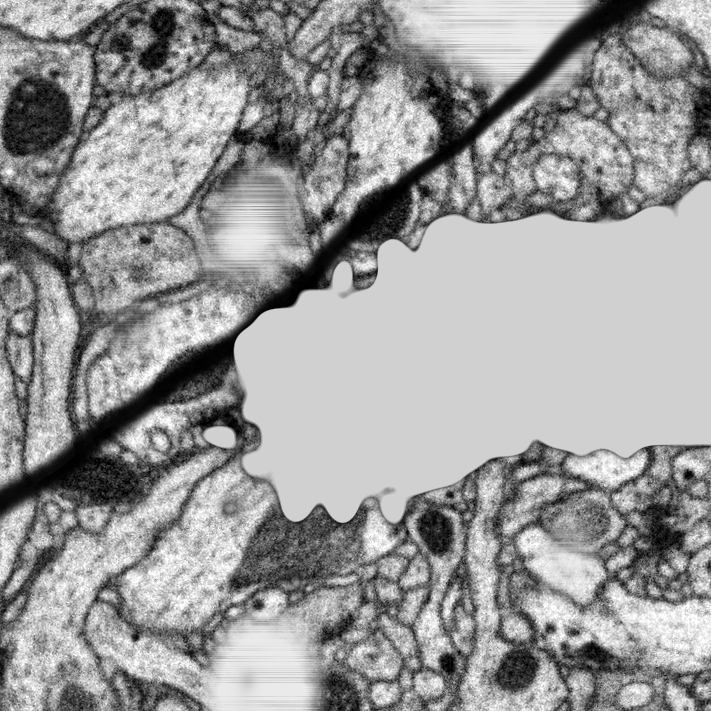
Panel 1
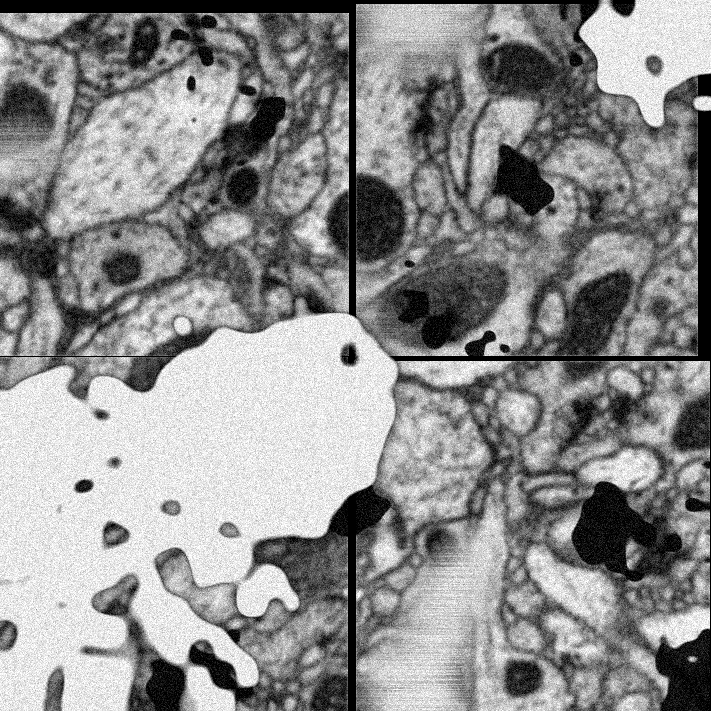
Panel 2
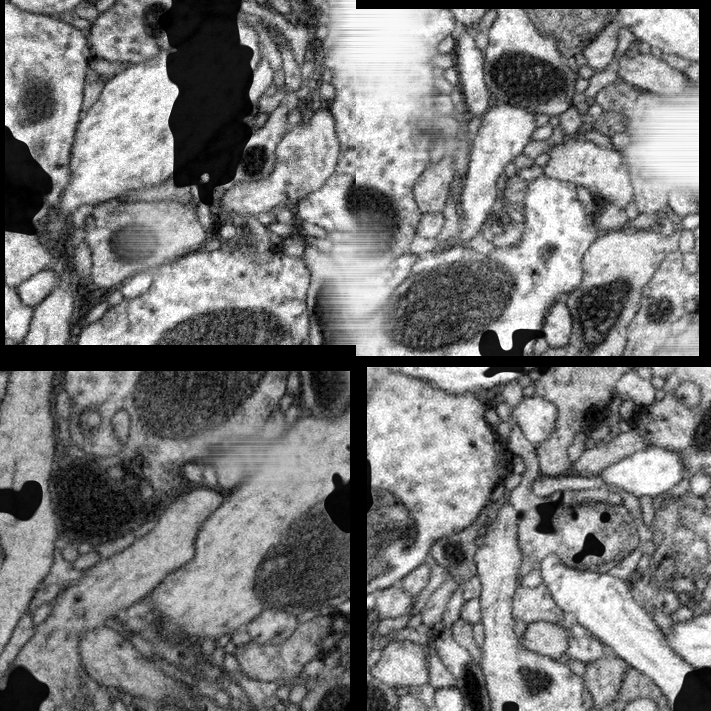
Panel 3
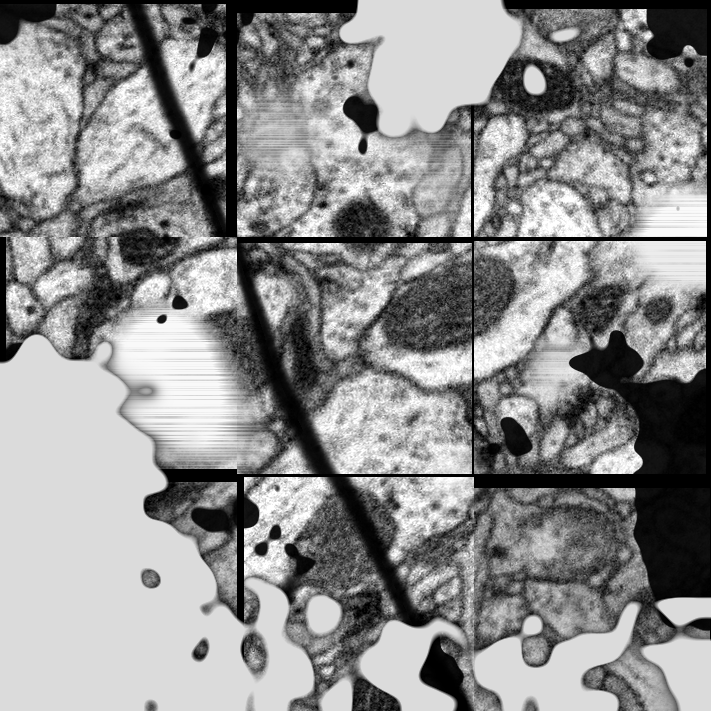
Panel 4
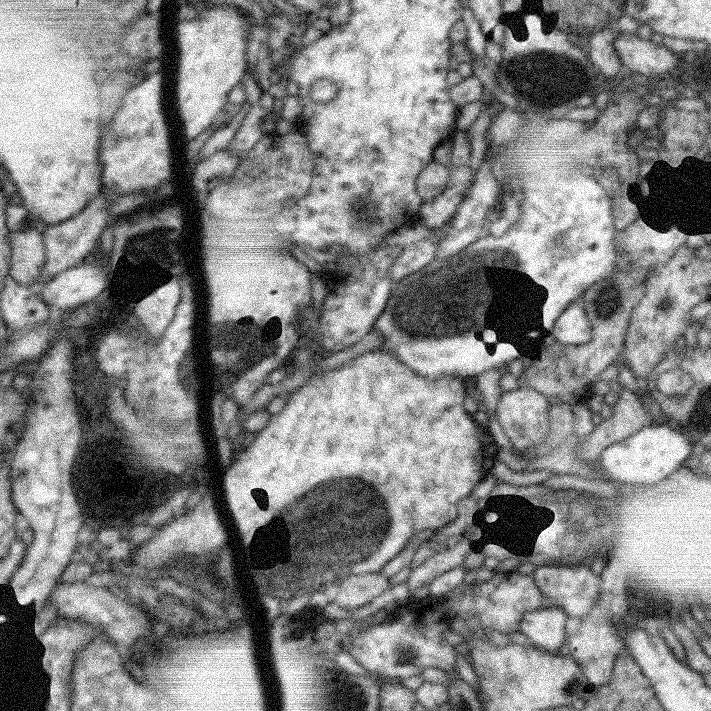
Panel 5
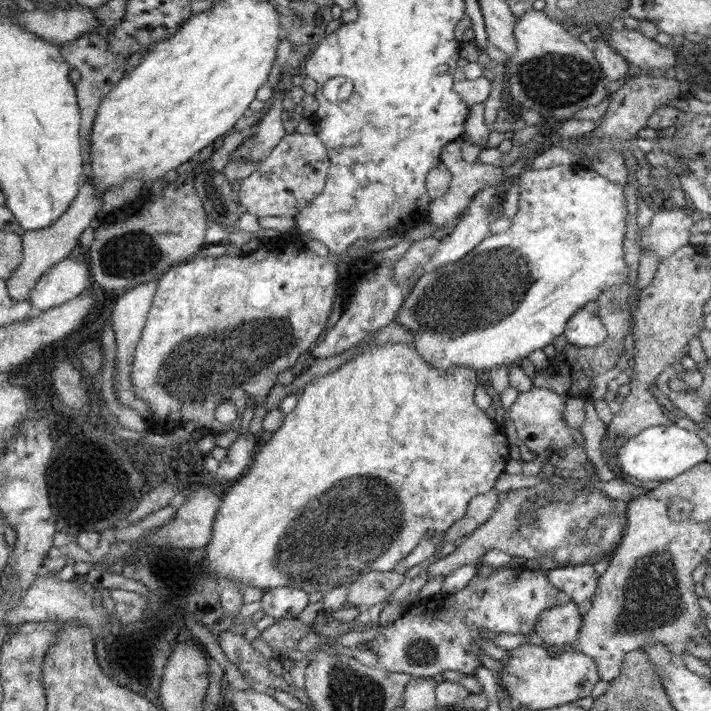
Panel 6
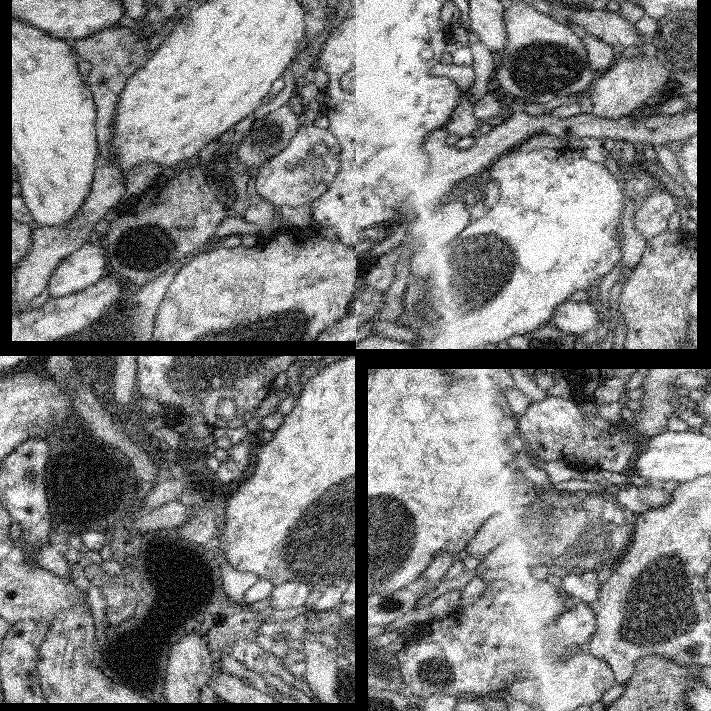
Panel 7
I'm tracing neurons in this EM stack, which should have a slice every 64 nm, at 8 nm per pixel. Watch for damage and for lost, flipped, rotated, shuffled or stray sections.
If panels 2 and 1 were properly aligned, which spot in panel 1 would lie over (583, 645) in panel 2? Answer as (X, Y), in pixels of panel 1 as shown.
(580, 635)

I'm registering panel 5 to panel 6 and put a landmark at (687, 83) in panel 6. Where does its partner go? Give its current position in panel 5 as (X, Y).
(683, 84)

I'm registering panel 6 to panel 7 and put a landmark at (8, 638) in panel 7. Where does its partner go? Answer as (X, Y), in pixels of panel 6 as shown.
(7, 639)

